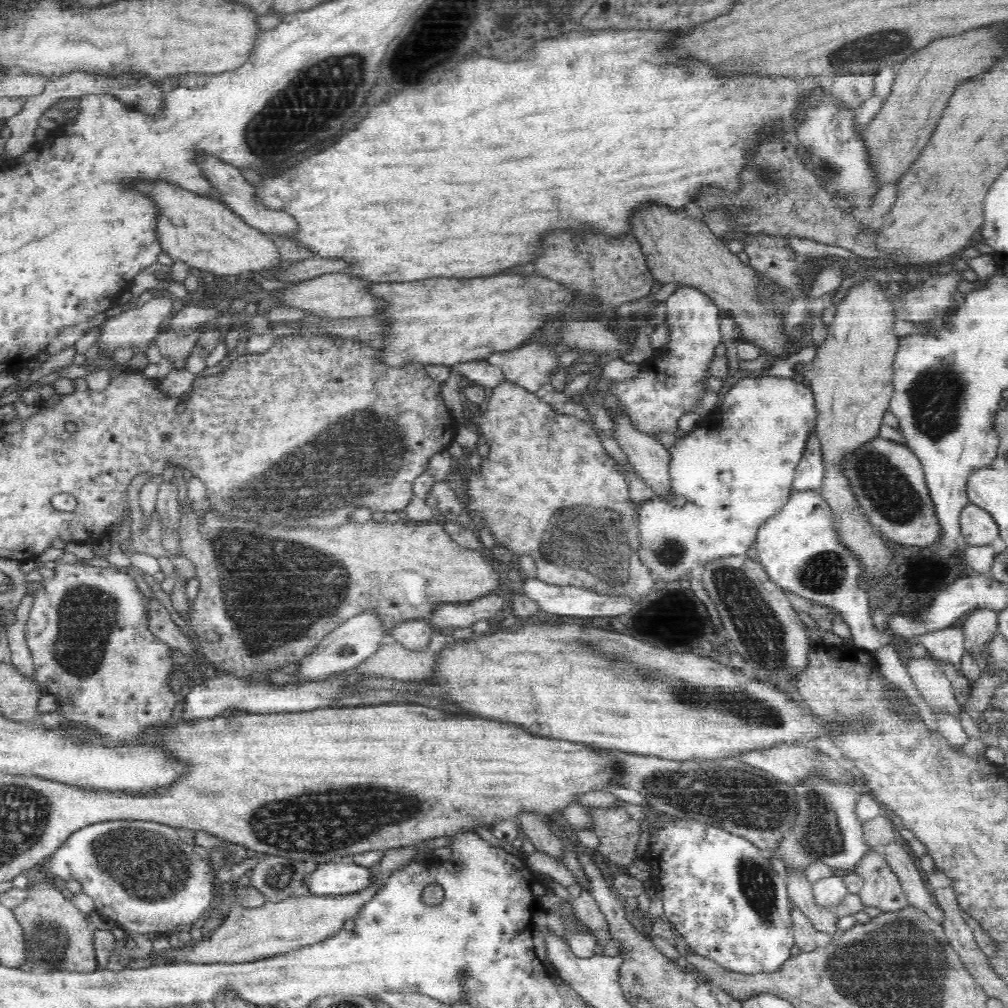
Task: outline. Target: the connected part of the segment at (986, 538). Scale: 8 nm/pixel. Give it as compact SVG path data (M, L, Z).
M968 503L960 513L961 535L972 546L991 544L1001 531L992 515L974 503Z

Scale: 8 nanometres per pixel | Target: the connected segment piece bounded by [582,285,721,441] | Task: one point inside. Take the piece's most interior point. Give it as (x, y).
(665, 389)

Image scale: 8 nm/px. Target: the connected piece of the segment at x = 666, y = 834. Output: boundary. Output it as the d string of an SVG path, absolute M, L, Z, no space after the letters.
M649 812L648 819L643 825L644 829L652 831L651 843L648 846L646 853L642 855L643 860L650 865L651 876L650 880L656 888L663 906L663 917L666 921L675 926L675 932L684 938L688 943L689 950L704 958L708 958L720 964L722 968L734 972L741 972L744 974L756 973L770 973L778 971L786 960L790 959L792 955L792 948L794 948L795 938L793 937L793 928L791 921L791 911L789 903L789 895L787 892L787 885L784 875L778 873L774 867L769 867L769 862L764 858L762 850L758 850L749 840L736 836L731 832L726 832L720 827L712 827L709 824L700 823L699 820L680 820L679 818L672 818L668 814L657 814L656 812Z

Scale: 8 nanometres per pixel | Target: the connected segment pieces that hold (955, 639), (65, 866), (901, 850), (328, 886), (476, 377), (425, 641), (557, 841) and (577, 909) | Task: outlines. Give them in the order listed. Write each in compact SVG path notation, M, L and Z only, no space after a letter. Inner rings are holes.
M962 624L960 628L950 626L946 630L916 636L912 640L906 640L904 644L909 646L920 644L928 651L928 657L938 660L941 664L950 662L958 671L961 671L960 662L964 652L967 652Z
M118 819L89 824L73 832L50 857L49 874L65 883L77 880L86 896L92 898L95 911L132 933L165 933L179 924L196 922L213 902L216 870L178 837L176 828L147 820Z
M902 841L885 844L882 851L889 867L899 878L904 895L909 906L925 912L934 922L943 924L944 911L935 903L934 895L928 892L928 884L924 884L924 878L914 865L914 855Z
M345 859L319 863L312 873L307 874L305 889L312 895L338 896L356 893L371 882L372 874L368 868Z
M485 360L468 361L465 364L456 364L450 366L452 376L466 376L476 382L477 386L487 389L487 391L496 388L501 382L506 381L506 377L501 368L488 363Z
M416 618L398 624L390 630L390 633L396 642L402 644L406 649L422 652L428 648L432 633L435 631L436 629L424 619Z
M520 812L518 823L520 832L528 837L538 851L562 862L566 850L565 844L560 837L550 831L546 818L538 816L535 812Z
M582 887L581 889L583 891L581 892L580 897L571 900L570 905L572 911L574 912L574 916L589 929L594 937L596 937L596 941L601 948L612 939L608 923L604 914L602 914L599 909L596 900L585 888Z

